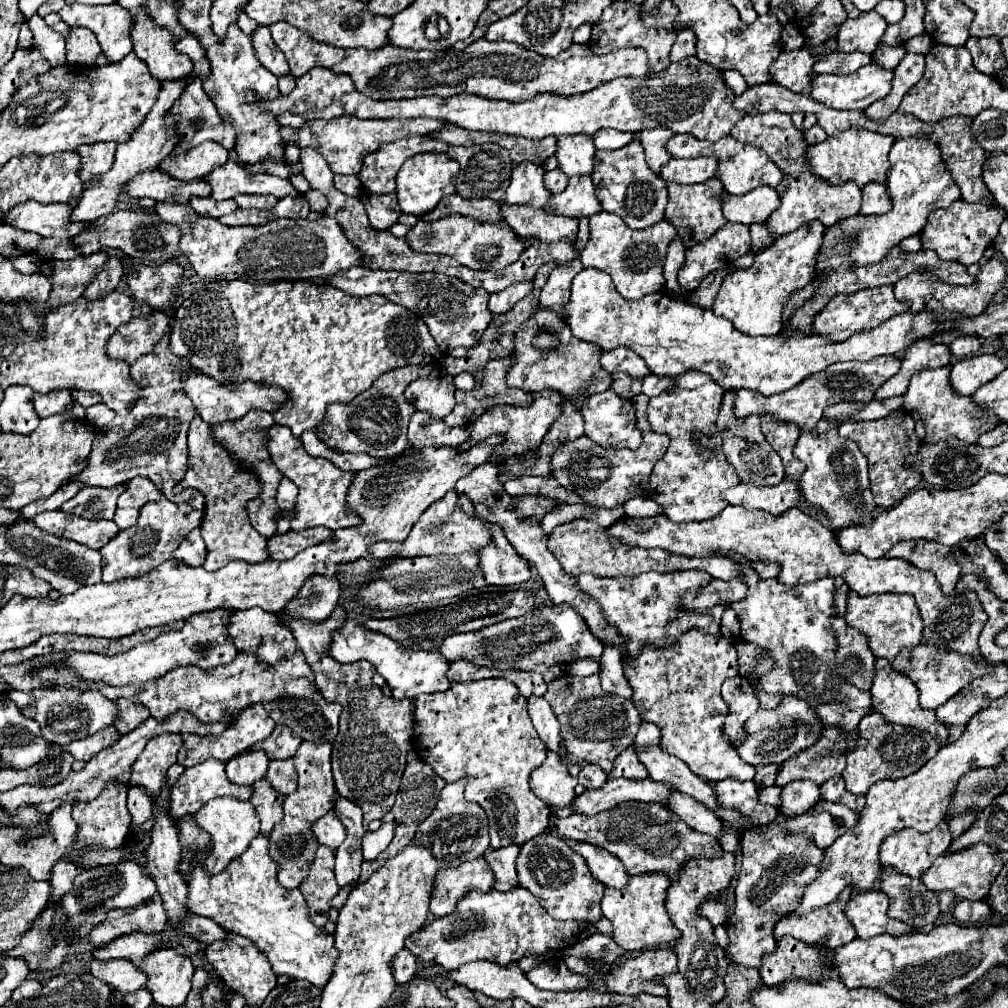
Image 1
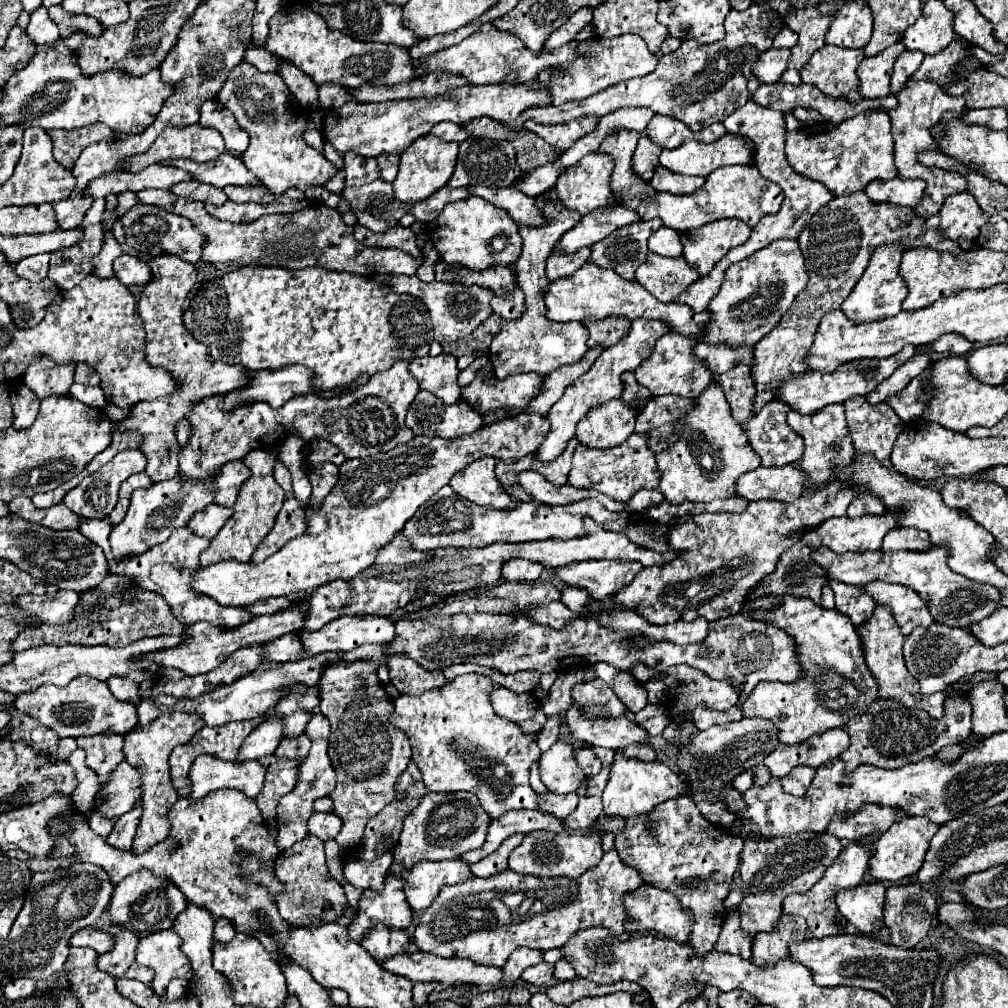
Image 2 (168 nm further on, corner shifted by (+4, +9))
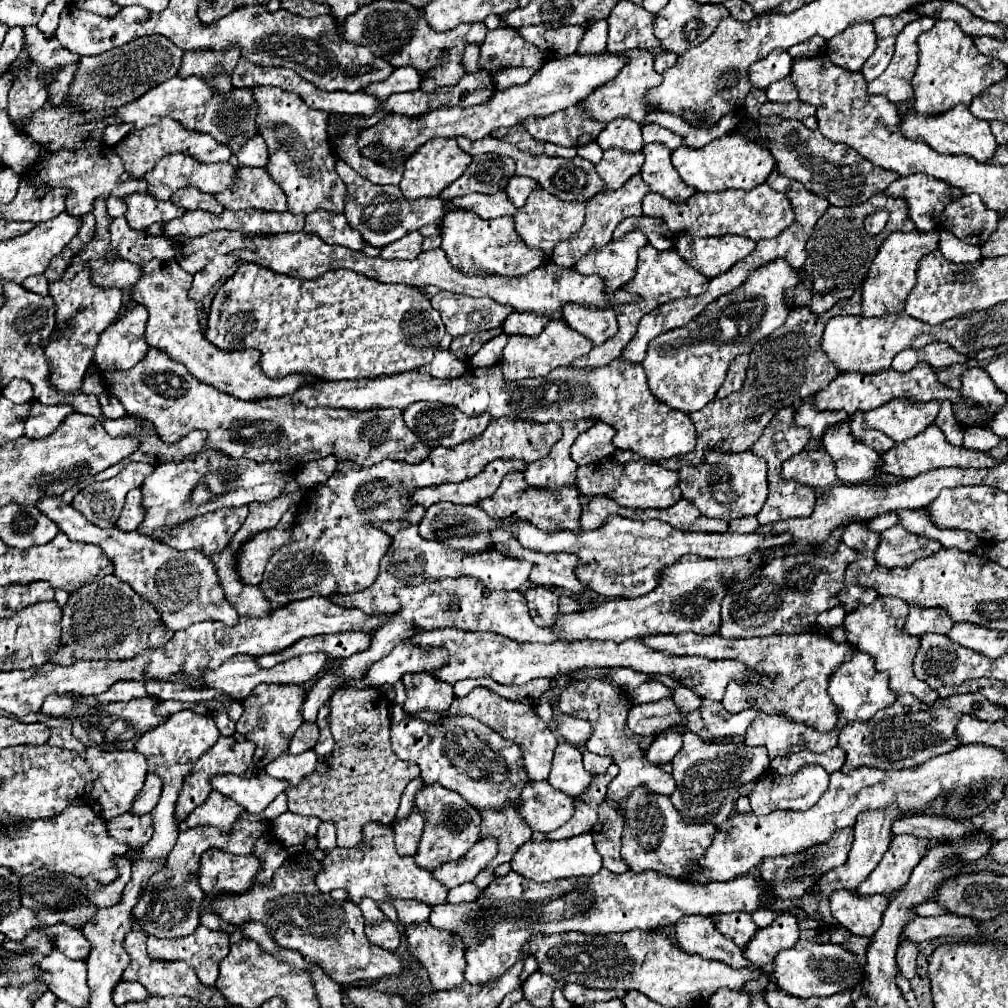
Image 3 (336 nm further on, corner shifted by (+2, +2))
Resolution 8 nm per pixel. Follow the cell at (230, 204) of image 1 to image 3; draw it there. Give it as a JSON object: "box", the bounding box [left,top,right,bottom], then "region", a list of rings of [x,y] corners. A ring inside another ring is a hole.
{"box":[172,188,224,214],"region":[[[180,188],[172,194],[172,204],[186,208],[186,210],[208,210],[212,214],[222,214],[224,206],[220,206],[220,202],[212,196],[212,194],[204,194],[196,188]]]}

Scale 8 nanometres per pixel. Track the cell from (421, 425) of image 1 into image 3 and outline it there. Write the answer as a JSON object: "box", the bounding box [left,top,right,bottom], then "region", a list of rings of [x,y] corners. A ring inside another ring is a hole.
{"box":[404,402,490,448],"region":[[[416,402],[404,410],[404,422],[430,448],[434,448],[434,446],[454,448],[456,444],[462,444],[462,442],[478,436],[480,432],[484,432],[490,418],[488,418],[488,414],[464,416],[458,408],[452,408],[452,406],[440,406],[440,404],[432,404],[432,402]]]}

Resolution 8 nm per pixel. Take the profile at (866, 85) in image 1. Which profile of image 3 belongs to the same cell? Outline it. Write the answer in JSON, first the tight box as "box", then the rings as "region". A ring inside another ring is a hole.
{"box":[868,16,934,104],"region":[[[922,16],[910,22],[900,36],[896,38],[896,52],[888,68],[880,74],[880,78],[868,82],[868,94],[886,96],[890,102],[898,104],[902,100],[912,98],[912,76],[918,64],[918,48],[916,38],[934,26],[934,18]]]}

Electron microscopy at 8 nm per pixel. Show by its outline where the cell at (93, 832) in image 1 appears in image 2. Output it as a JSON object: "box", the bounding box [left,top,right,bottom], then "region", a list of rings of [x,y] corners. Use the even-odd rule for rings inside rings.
{"box":[94,761,142,817],"region":[[[122,761],[118,769],[110,775],[110,781],[98,791],[94,799],[94,811],[106,817],[120,817],[128,813],[140,801],[142,777],[138,769]]]}

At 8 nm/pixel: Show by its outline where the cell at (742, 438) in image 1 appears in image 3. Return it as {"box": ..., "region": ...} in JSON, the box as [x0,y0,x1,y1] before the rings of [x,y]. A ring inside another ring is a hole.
{"box":[716,354,748,400],"region":[[[748,354],[736,356],[736,360],[732,360],[732,364],[730,364],[730,368],[728,368],[728,374],[726,374],[724,384],[722,384],[720,390],[716,392],[716,398],[720,400],[720,398],[726,398],[726,396],[738,392],[738,390],[744,386],[746,370],[748,370]]]}

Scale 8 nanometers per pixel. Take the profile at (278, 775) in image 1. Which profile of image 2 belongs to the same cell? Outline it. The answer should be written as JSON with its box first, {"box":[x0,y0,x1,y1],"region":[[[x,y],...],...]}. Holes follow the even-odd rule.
{"box":[274,733,310,761],"region":[[[302,733],[300,737],[284,737],[274,755],[302,761],[308,755],[308,751],[310,751],[310,739],[304,737],[304,733]]]}

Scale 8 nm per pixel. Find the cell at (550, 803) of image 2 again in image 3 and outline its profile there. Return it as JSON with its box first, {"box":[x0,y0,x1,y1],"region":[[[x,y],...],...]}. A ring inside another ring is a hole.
{"box":[520,782,574,832],"region":[[[548,782],[526,784],[520,798],[524,800],[520,816],[528,822],[532,830],[552,832],[566,824],[574,814],[574,804],[570,802],[570,796],[556,792]]]}

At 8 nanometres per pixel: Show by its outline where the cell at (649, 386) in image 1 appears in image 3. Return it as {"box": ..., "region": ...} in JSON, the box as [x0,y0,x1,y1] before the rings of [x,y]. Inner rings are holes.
{"box":[642,260,800,412],"region":[[[772,260],[754,268],[746,282],[736,288],[736,292],[714,300],[696,320],[698,326],[688,324],[684,328],[656,336],[642,362],[650,392],[660,402],[682,412],[704,408],[714,400],[730,362],[740,354],[750,354],[756,342],[786,322],[790,312],[786,292],[794,290],[800,282],[800,270],[792,268],[786,260]]]}

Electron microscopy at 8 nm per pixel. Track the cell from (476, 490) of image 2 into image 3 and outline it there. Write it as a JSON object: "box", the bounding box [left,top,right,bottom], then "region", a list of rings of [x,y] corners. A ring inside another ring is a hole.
{"box":[414,460,526,506],"region":[[[494,460],[474,478],[468,478],[458,484],[440,484],[440,486],[428,486],[420,488],[414,496],[414,504],[430,506],[434,502],[454,502],[454,504],[478,504],[480,500],[492,496],[496,488],[500,486],[500,480],[508,470],[524,470],[526,464],[520,464],[520,460]]]}

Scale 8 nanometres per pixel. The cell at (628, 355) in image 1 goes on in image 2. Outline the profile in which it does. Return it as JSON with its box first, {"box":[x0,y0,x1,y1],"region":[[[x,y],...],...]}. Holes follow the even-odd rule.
{"box":[582,317,630,347],"region":[[[606,317],[606,321],[582,321],[582,325],[590,331],[590,347],[616,345],[630,329],[630,321],[622,321],[622,317]]]}

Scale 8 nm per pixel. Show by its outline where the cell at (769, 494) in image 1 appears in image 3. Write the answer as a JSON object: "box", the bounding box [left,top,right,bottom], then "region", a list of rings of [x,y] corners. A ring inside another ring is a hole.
{"box":[782,448,836,488],"region":[[[824,448],[800,452],[782,464],[782,480],[798,480],[810,488],[828,488],[836,482],[832,458]]]}

